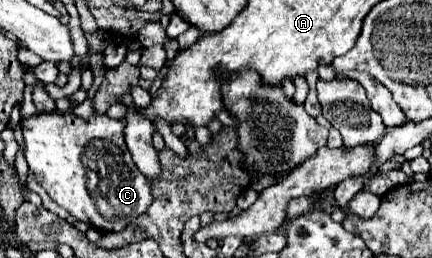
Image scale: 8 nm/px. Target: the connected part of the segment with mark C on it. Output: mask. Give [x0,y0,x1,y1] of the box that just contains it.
[23,113,151,233]

